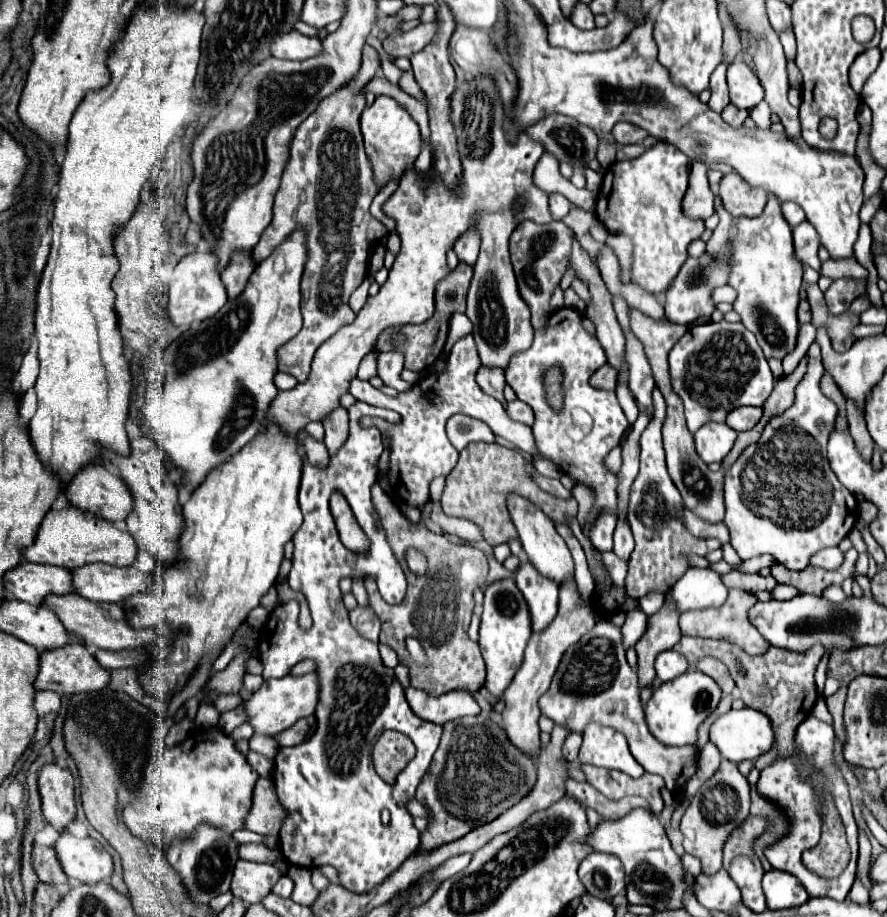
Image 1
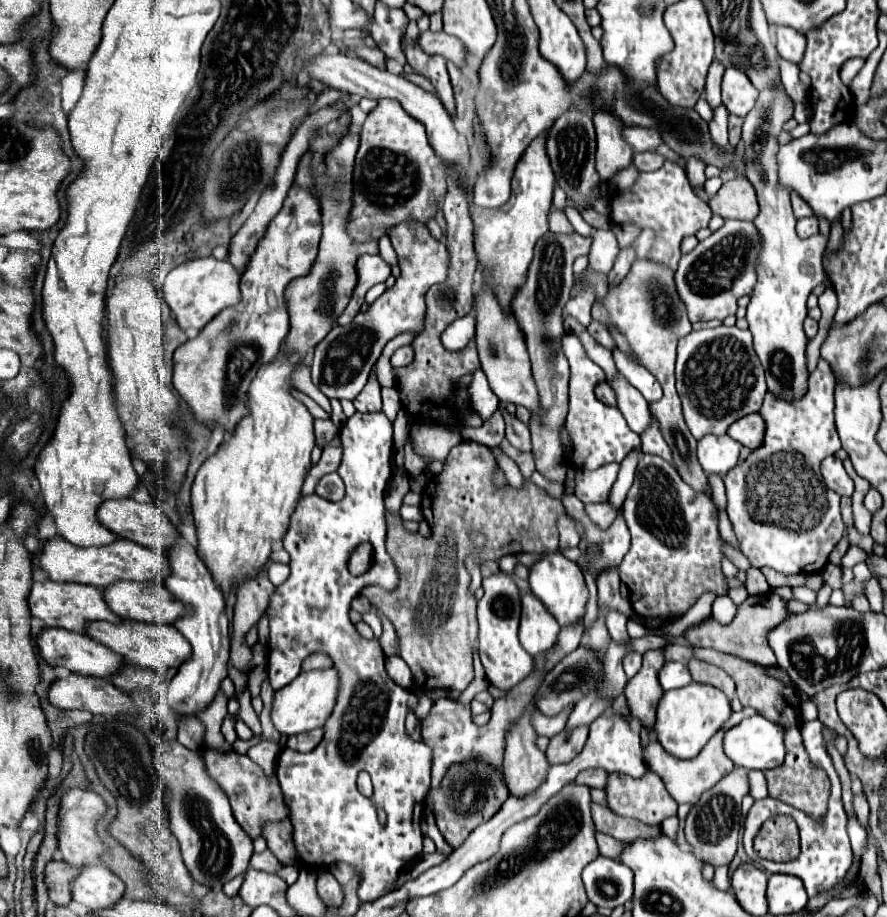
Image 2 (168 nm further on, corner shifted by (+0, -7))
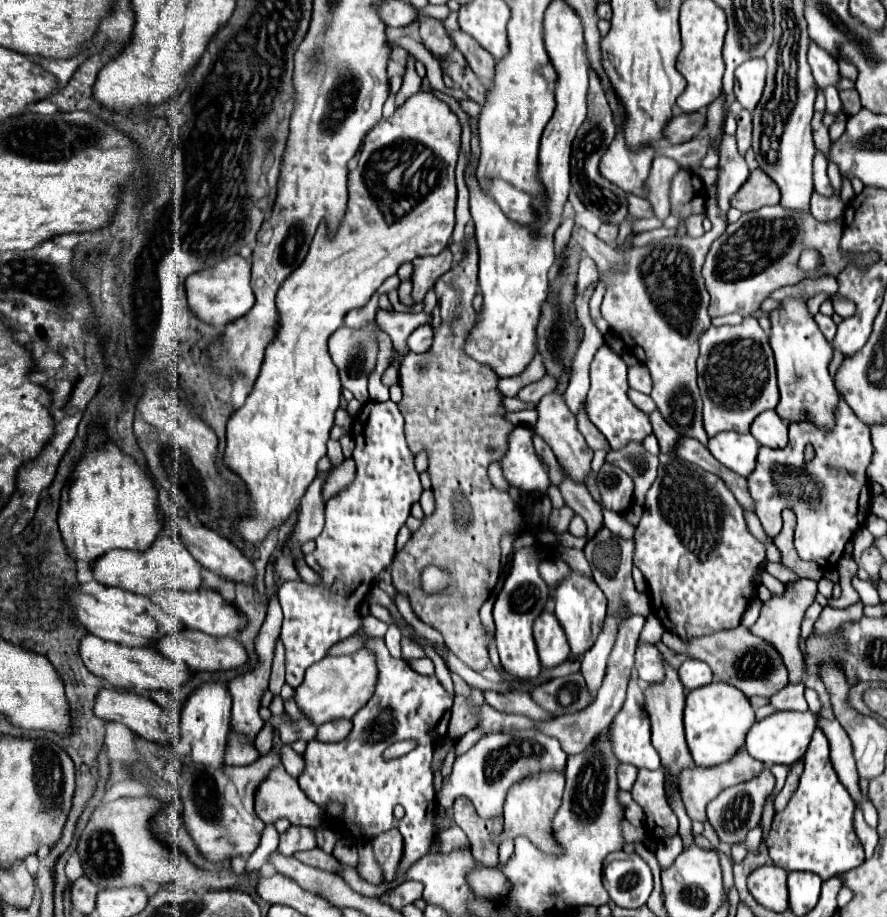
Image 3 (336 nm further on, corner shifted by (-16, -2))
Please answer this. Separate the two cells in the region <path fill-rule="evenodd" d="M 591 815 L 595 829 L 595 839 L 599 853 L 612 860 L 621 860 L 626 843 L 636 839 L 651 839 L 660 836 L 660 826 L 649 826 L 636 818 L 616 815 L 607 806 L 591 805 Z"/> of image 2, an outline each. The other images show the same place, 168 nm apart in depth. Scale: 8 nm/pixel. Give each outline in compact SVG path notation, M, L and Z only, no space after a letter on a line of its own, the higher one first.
M591 805L591 815L597 832L611 835L616 840L631 842L636 839L651 839L660 836L660 826L649 826L636 818L616 815L607 806Z
M597 832L595 839L599 847L599 853L603 857L612 858L612 860L621 860L621 854L626 846L625 841L614 839L611 835Z

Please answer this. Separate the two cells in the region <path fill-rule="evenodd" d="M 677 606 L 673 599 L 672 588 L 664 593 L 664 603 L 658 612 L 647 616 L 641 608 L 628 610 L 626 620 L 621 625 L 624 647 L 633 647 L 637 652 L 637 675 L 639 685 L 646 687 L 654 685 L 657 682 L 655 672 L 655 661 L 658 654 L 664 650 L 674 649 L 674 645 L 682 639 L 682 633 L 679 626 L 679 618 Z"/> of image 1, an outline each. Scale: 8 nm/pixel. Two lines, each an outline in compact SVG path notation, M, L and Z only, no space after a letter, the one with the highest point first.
M672 588L664 593L664 603L658 612L651 614L647 621L647 630L644 632L643 637L639 642L633 646L637 652L637 675L639 685L646 687L654 685L657 682L655 672L655 661L658 654L664 650L674 649L674 645L682 639L682 633L679 626L679 618L681 613L678 613L677 606L673 599Z
M641 608L628 610L626 620L621 625L624 647L633 647L639 642L647 630L647 621L649 616L643 612Z

